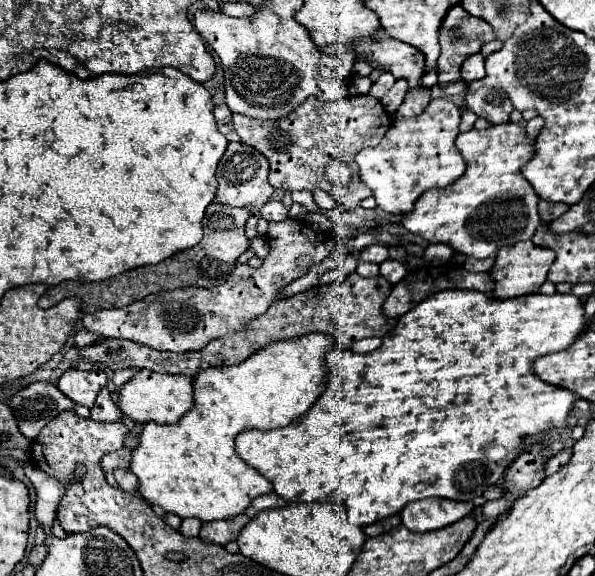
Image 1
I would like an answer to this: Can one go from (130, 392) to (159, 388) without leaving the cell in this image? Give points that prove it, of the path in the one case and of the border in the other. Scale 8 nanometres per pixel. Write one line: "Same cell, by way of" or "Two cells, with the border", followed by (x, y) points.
Same cell, by way of (145, 389)

